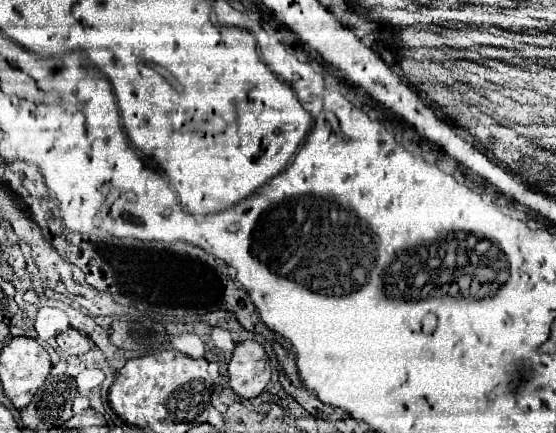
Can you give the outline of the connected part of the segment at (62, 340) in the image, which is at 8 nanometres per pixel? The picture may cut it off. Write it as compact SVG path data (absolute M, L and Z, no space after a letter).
M67 328L63 334L57 336L57 346L61 352L65 354L73 354L73 356L81 356L85 352L91 350L89 346L89 336L81 334L75 328Z

